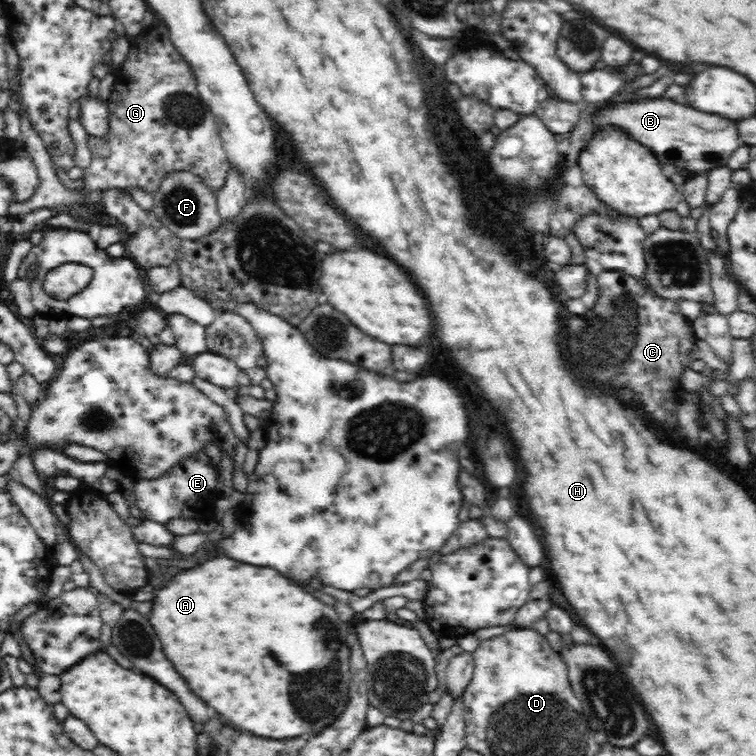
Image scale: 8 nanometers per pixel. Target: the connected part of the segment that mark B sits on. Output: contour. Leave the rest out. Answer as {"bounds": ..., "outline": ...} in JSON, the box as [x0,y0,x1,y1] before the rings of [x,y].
{"bounds":[595,98,742,173],"outline":[[[647,98],[638,101],[622,101],[606,105],[597,112],[598,124],[595,132],[603,125],[620,125],[635,140],[656,154],[661,165],[671,164],[680,169],[688,168],[697,173],[728,166],[728,160],[742,144],[739,122],[720,113],[702,112],[692,106],[676,104],[672,100]]]}

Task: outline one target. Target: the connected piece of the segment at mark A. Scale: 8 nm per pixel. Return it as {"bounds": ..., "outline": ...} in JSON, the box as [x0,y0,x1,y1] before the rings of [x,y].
{"bounds":[150,558,351,740],"outline":[[[216,558],[216,560],[200,564],[198,568],[176,574],[176,578],[172,578],[162,590],[156,592],[156,600],[154,600],[153,606],[150,622],[152,622],[156,634],[162,640],[166,656],[170,656],[170,660],[174,660],[174,664],[178,664],[178,672],[182,672],[182,676],[186,676],[186,682],[190,684],[190,688],[194,688],[194,692],[198,692],[198,696],[208,706],[212,706],[218,714],[228,718],[238,728],[244,728],[244,730],[248,730],[256,736],[274,738],[274,740],[284,738],[285,740],[286,738],[296,738],[296,736],[308,734],[308,732],[324,730],[345,709],[344,706],[348,702],[348,678],[342,676],[340,670],[344,674],[348,674],[350,664],[348,664],[348,654],[344,658],[340,658],[340,652],[342,652],[342,648],[344,650],[351,648],[350,644],[346,642],[348,640],[346,636],[350,632],[350,624],[342,622],[338,614],[334,612],[334,608],[326,606],[324,602],[320,602],[312,594],[304,592],[294,582],[290,582],[288,578],[278,574],[274,568],[260,568],[260,566],[252,566],[252,564],[242,564],[242,562],[236,562],[232,558]]]}

